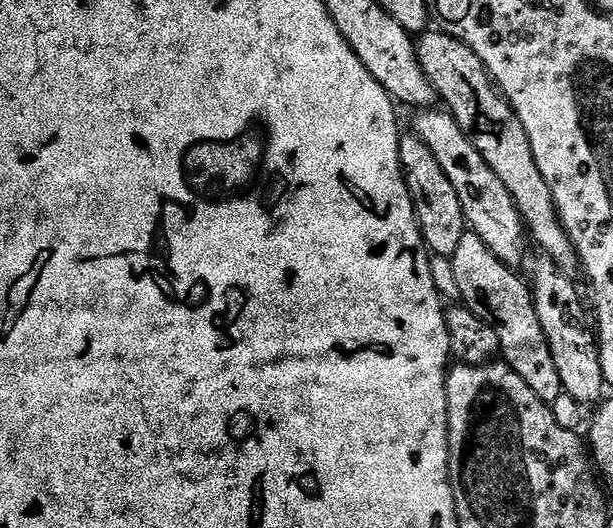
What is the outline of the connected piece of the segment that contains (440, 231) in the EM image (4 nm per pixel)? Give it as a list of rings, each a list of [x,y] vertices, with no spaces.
[[[412,132],[401,135],[399,160],[401,171],[405,174],[405,182],[409,186],[409,195],[417,208],[417,222],[421,225],[421,235],[425,238],[426,247],[436,257],[438,254],[445,260],[452,259],[459,240],[463,240],[467,232],[467,223],[463,204],[459,204],[459,196],[455,196],[455,188],[451,188],[451,180],[447,180],[447,172],[439,168],[439,160],[435,160],[431,148],[427,148],[427,144],[423,144],[418,134]]]

